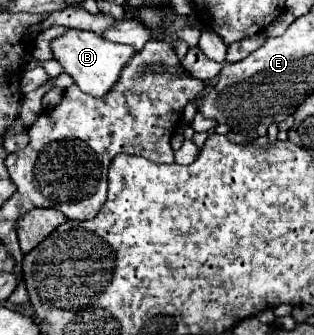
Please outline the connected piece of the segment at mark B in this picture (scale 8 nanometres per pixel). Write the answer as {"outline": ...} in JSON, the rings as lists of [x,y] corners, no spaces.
{"outline":[[[70,29],[64,35],[52,39],[50,49],[52,49],[54,59],[62,65],[64,73],[68,73],[84,93],[90,93],[96,97],[106,95],[114,87],[114,83],[120,77],[120,71],[124,69],[128,59],[136,53],[134,47],[112,43],[112,41],[102,39],[98,33],[76,31],[76,29]]]}

